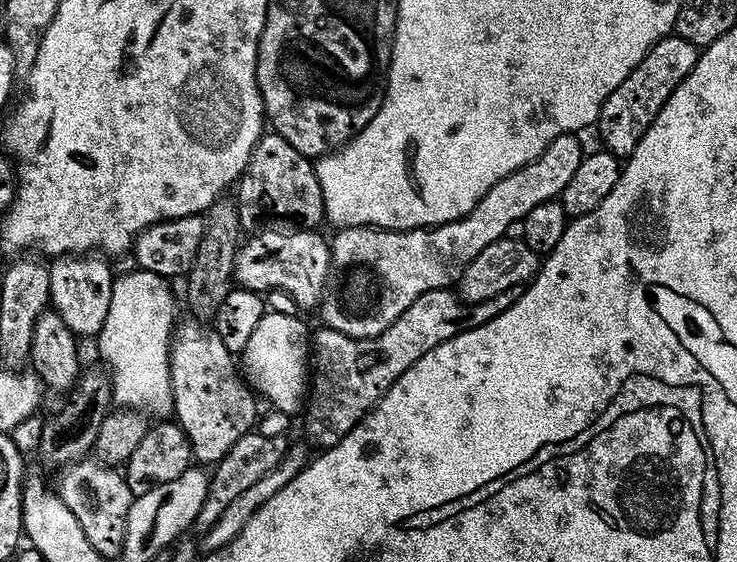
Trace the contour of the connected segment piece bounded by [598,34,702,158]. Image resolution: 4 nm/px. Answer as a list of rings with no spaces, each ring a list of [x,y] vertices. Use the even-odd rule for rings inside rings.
[[[673,34],[667,40],[659,40],[648,51],[647,58],[636,67],[634,74],[626,78],[621,88],[600,109],[598,129],[604,139],[603,147],[621,158],[631,156],[646,129],[660,117],[678,86],[682,86],[682,82],[686,82],[688,75],[695,70],[701,55],[697,45],[681,36]]]

